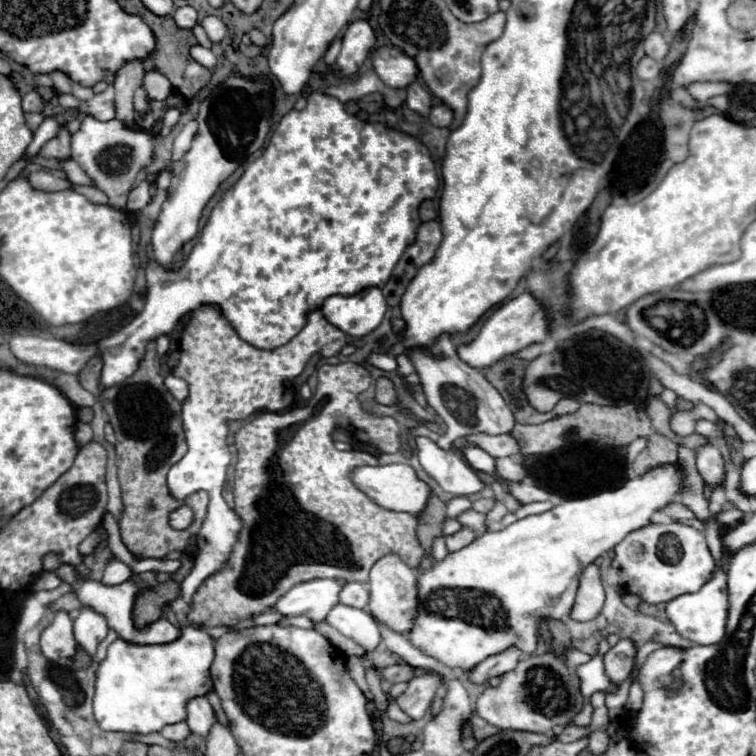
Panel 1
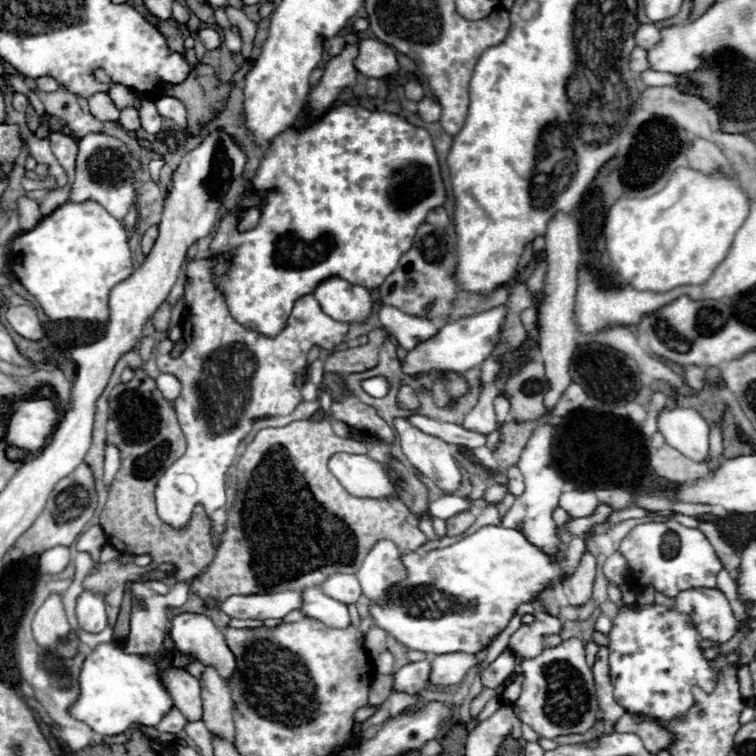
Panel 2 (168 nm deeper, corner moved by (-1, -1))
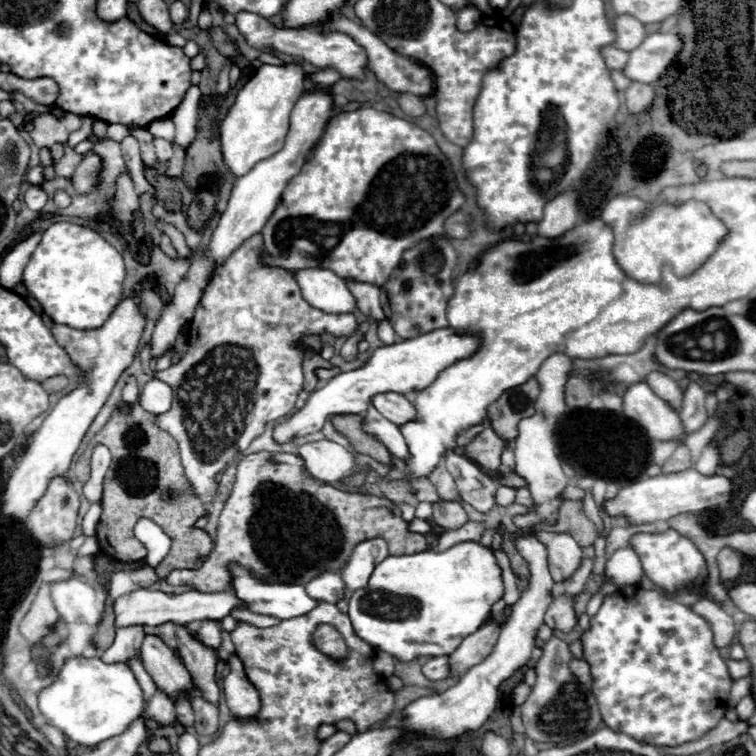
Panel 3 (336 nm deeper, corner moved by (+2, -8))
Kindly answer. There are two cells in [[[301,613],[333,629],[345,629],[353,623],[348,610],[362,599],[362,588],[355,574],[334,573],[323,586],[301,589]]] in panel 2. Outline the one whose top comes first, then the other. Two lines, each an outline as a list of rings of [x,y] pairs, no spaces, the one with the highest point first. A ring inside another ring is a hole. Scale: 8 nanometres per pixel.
[[[334,573],[323,581],[321,588],[325,595],[344,603],[347,607],[352,606],[351,603],[356,603],[358,597],[363,597],[362,588],[355,574]]]
[[[321,586],[301,589],[299,592],[302,594],[299,610],[305,617],[321,621],[323,625],[333,629],[345,629],[353,623],[353,619],[348,615],[350,607],[325,595]]]

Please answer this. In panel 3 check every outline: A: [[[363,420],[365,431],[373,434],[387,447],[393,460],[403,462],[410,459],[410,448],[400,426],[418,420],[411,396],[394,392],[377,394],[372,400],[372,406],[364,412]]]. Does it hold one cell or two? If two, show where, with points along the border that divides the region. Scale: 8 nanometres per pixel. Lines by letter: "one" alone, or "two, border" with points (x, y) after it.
A: two, border (372, 406), (386, 417), (399, 426)

